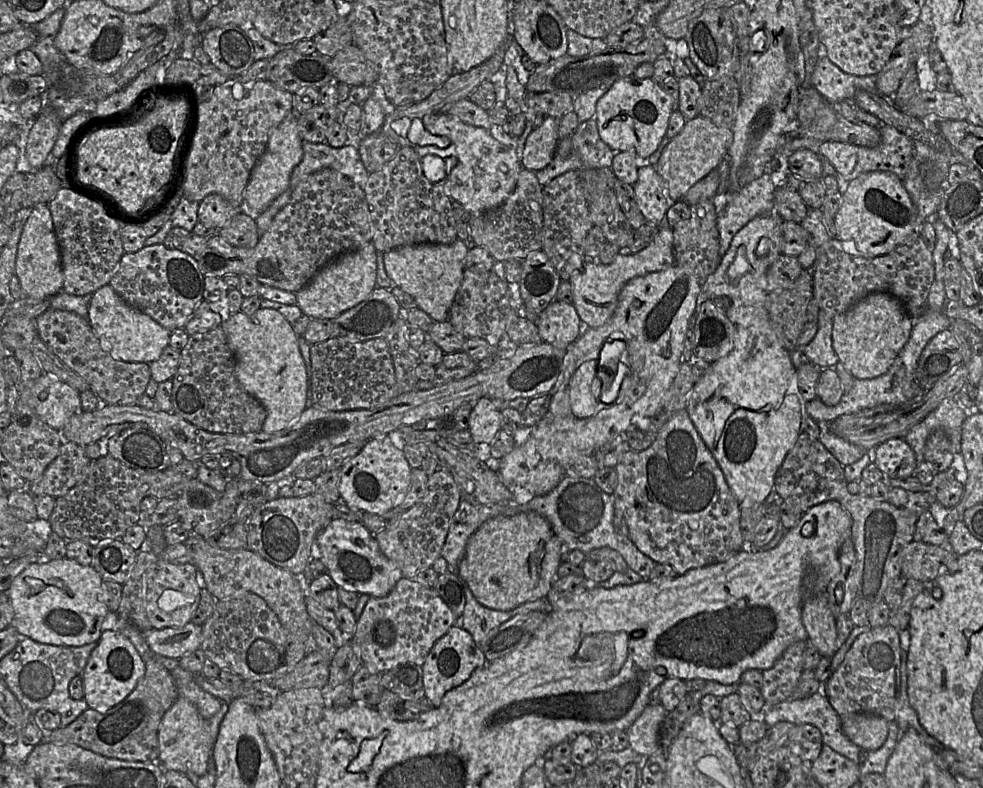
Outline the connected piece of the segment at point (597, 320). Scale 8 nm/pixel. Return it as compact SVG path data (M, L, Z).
M670 227L659 228L655 238L638 253L620 253L609 265L597 262L597 258L585 256L581 270L576 270L568 279L573 291L573 305L580 319L588 326L602 326L613 316L619 294L629 280L666 270L674 264L673 233Z

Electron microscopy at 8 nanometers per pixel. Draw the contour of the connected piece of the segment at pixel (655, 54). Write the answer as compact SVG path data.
M643 38L626 47L608 49L602 54L591 57L577 58L566 54L537 65L533 72L530 72L525 88L530 93L558 92L576 98L601 85L613 85L616 80L633 75L642 63L653 64L661 56L668 56L668 41L650 38Z

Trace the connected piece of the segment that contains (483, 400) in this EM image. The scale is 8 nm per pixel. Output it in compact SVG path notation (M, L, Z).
M481 397L474 402L469 417L469 427L472 438L476 444L490 444L501 427L501 409L504 402L493 400L489 397Z

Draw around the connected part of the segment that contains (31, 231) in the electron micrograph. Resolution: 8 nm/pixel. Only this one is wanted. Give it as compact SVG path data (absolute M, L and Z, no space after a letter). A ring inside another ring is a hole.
M38 204L26 220L17 249L15 274L29 297L51 298L63 291L60 248L48 204Z

